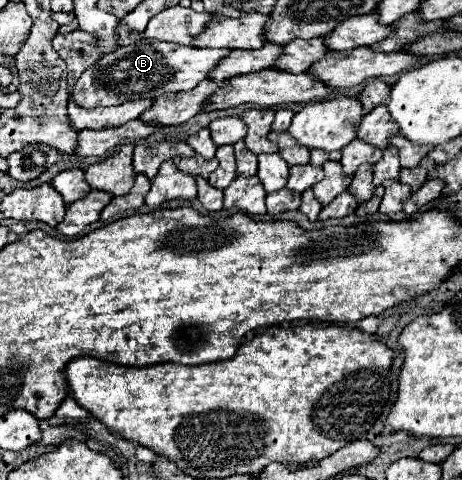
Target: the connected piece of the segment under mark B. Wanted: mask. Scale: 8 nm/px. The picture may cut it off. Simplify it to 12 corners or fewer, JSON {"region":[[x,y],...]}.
{"region":[[140,39],[74,85],[84,109],[190,91],[230,49]]}

